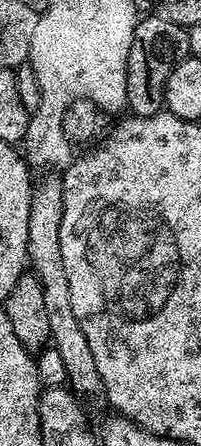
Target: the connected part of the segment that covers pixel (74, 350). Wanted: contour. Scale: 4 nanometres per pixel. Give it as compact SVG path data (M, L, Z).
M61 178L46 179L37 184L32 193L32 209L28 213L28 260L29 270L40 281L44 289L44 306L47 307L48 325L52 347L59 351L60 358L64 361L66 378L69 386L79 396L99 394L102 391L102 378L100 371L96 369L96 361L92 358L92 349L88 349L88 339L84 337L84 329L80 329L80 321L76 321L76 313L72 313L72 293L68 290L68 273L64 273L64 257L60 257L60 221L64 213L64 201L62 200Z

